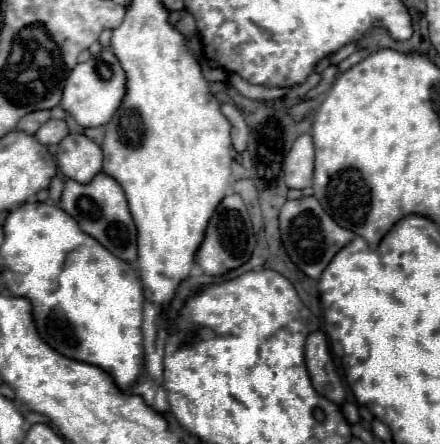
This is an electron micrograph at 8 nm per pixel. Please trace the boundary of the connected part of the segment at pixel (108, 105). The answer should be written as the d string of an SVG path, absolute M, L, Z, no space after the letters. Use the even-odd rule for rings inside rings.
M102 50L100 54L92 56L88 62L84 64L76 64L76 68L70 72L64 92L62 92L62 102L60 106L82 126L82 128L96 128L96 126L104 126L110 122L112 114L116 114L116 110L120 108L120 102L124 100L124 70L118 62L118 58L112 54L112 50ZM104 62L110 66L112 70L112 78L104 80L98 72L98 64Z

